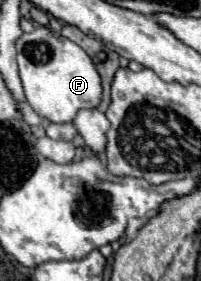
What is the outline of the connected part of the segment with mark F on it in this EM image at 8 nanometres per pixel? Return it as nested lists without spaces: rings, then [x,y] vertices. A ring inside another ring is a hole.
[[[36,27],[32,33],[18,37],[16,51],[26,99],[40,117],[52,123],[68,123],[80,109],[98,107],[102,97],[100,75],[82,47],[48,27]]]

